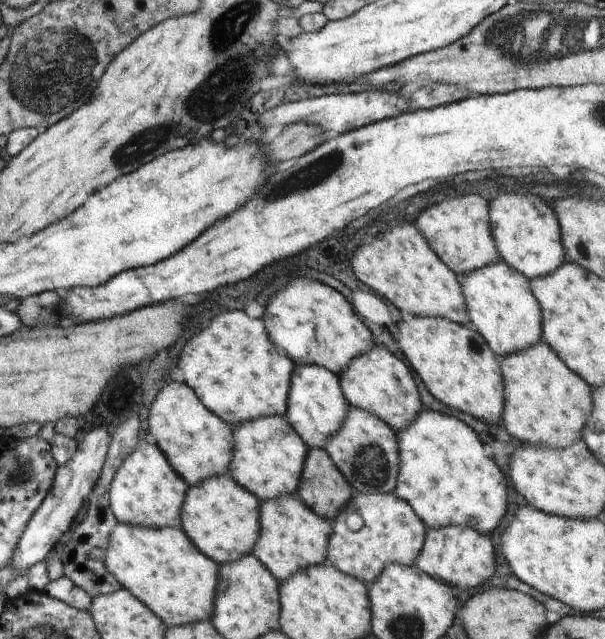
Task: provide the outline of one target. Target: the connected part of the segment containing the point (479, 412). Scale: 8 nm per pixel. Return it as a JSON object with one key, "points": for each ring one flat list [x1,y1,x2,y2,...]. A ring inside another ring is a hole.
{"points":[[404,314,402,318,402,321,396,324,398,346,406,356,406,360,410,362,414,374,420,376,430,394,447,407,468,413,489,425,502,424,505,396,501,363,480,333,471,325,453,323,442,317]]}

